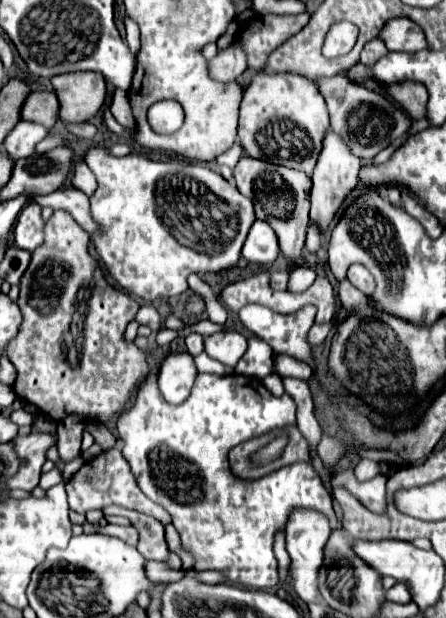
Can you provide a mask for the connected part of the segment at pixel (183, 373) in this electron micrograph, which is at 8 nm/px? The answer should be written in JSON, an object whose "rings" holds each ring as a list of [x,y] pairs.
{"rings":[[[182,352],[182,354],[172,354],[164,360],[158,376],[158,386],[162,396],[170,404],[180,404],[190,396],[192,384],[196,380],[196,364],[192,354]]]}

